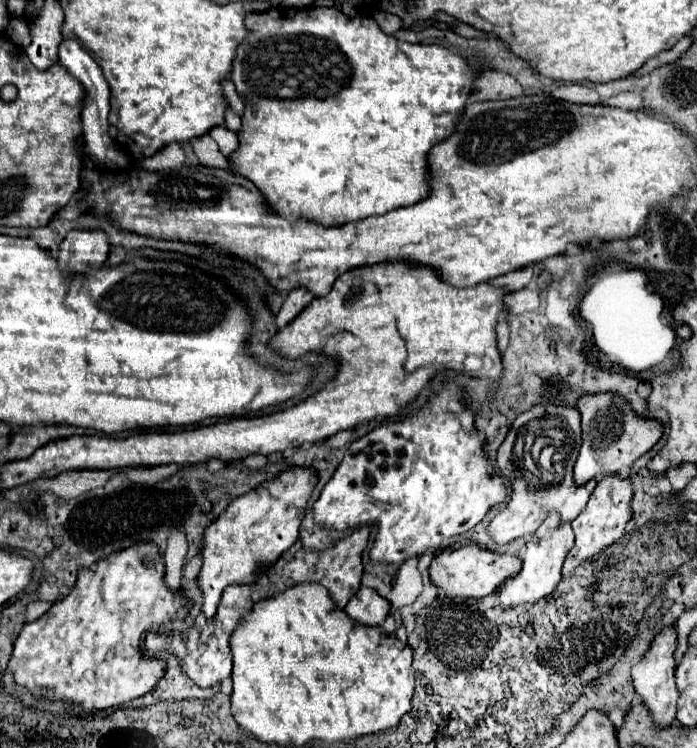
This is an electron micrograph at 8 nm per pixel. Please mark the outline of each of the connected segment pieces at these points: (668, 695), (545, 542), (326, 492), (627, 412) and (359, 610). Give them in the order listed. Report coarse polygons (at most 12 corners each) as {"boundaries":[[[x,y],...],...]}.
{"boundaries":[[[664,629],[636,669],[634,689],[658,729],[672,727],[674,629]],[[556,513],[526,539],[504,607],[538,603],[560,583],[572,529]],[[432,403],[354,441],[320,527],[374,563],[440,549],[506,499],[474,415]],[[612,393],[580,397],[574,483],[628,477],[662,437]],[[360,587],[344,611],[374,627],[386,619],[390,603],[374,589]]]}

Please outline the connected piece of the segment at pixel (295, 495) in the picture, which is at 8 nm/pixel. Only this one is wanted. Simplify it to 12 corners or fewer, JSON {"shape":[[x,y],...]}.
{"shape":[[292,467],[206,529],[198,585],[252,583],[298,539],[316,473]]}

